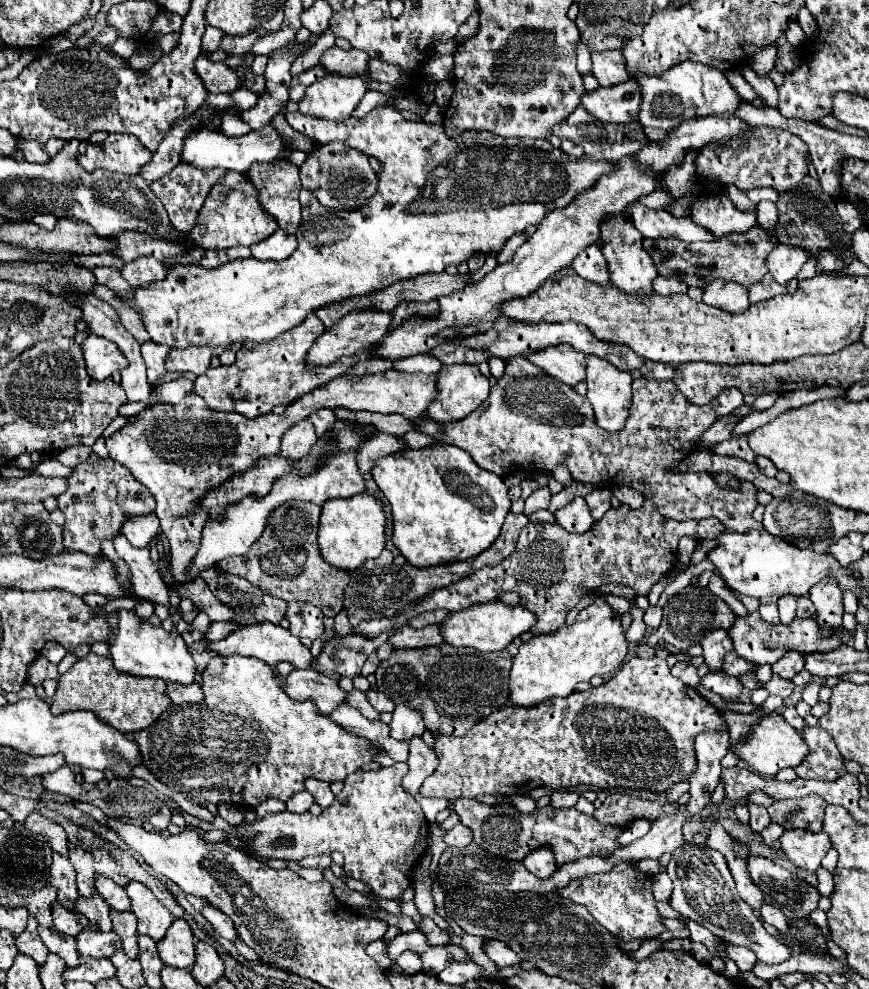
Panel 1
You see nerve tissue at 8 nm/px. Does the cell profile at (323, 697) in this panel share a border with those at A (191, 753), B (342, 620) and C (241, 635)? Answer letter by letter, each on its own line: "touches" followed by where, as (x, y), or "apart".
A: touches (301, 701)
B: apart
C: touches (303, 667)

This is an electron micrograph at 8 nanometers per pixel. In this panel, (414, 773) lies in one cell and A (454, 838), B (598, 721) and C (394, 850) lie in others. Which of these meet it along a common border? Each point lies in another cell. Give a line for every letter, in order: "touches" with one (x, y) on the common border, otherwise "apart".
A: apart
B: touches (432, 772)
C: touches (402, 784)

